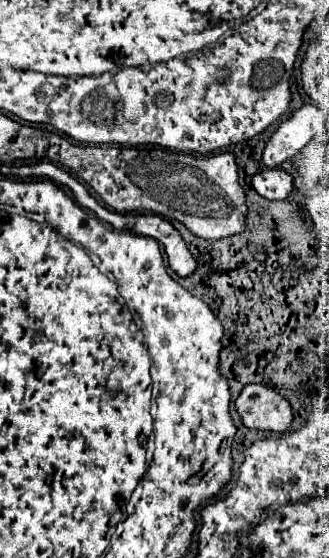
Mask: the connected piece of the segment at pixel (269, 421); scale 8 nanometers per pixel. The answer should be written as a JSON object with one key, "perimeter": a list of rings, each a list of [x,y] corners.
{"perimeter":[[[248,384],[234,402],[244,426],[252,430],[284,432],[292,422],[290,402],[274,388],[264,384]]]}

